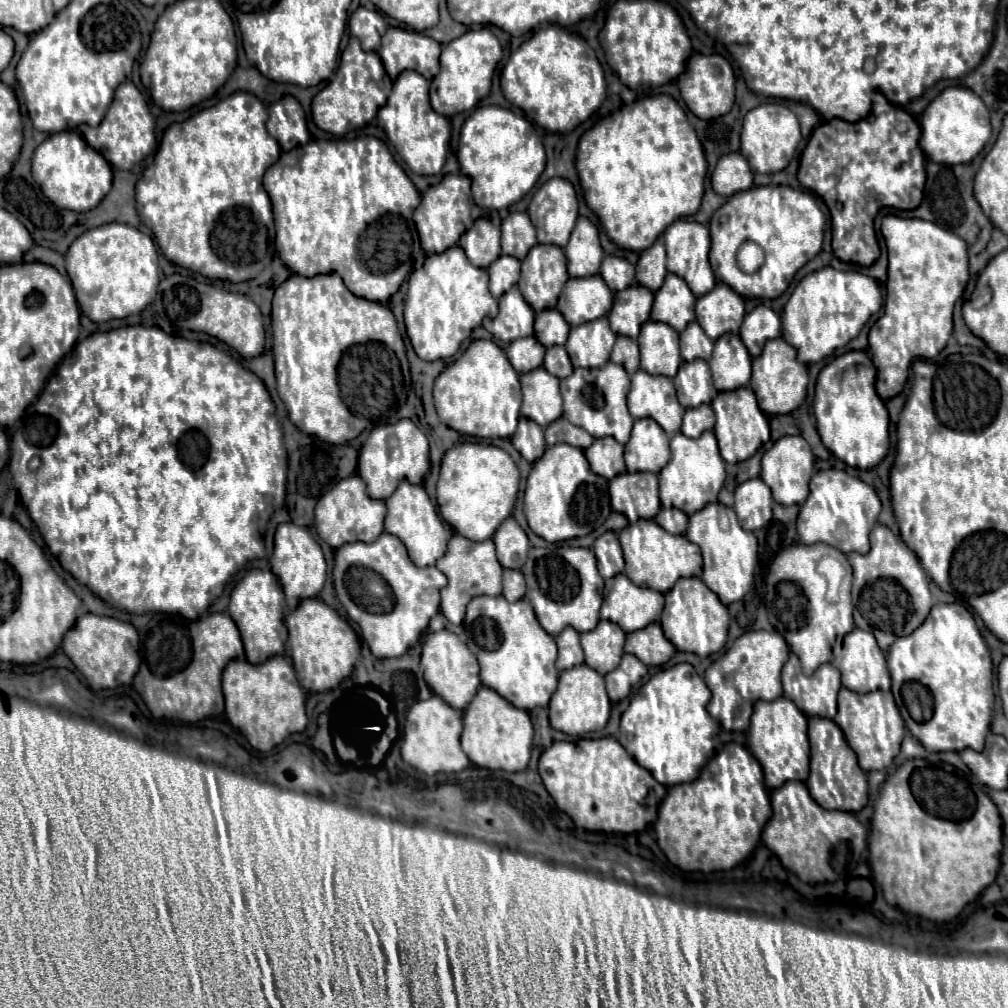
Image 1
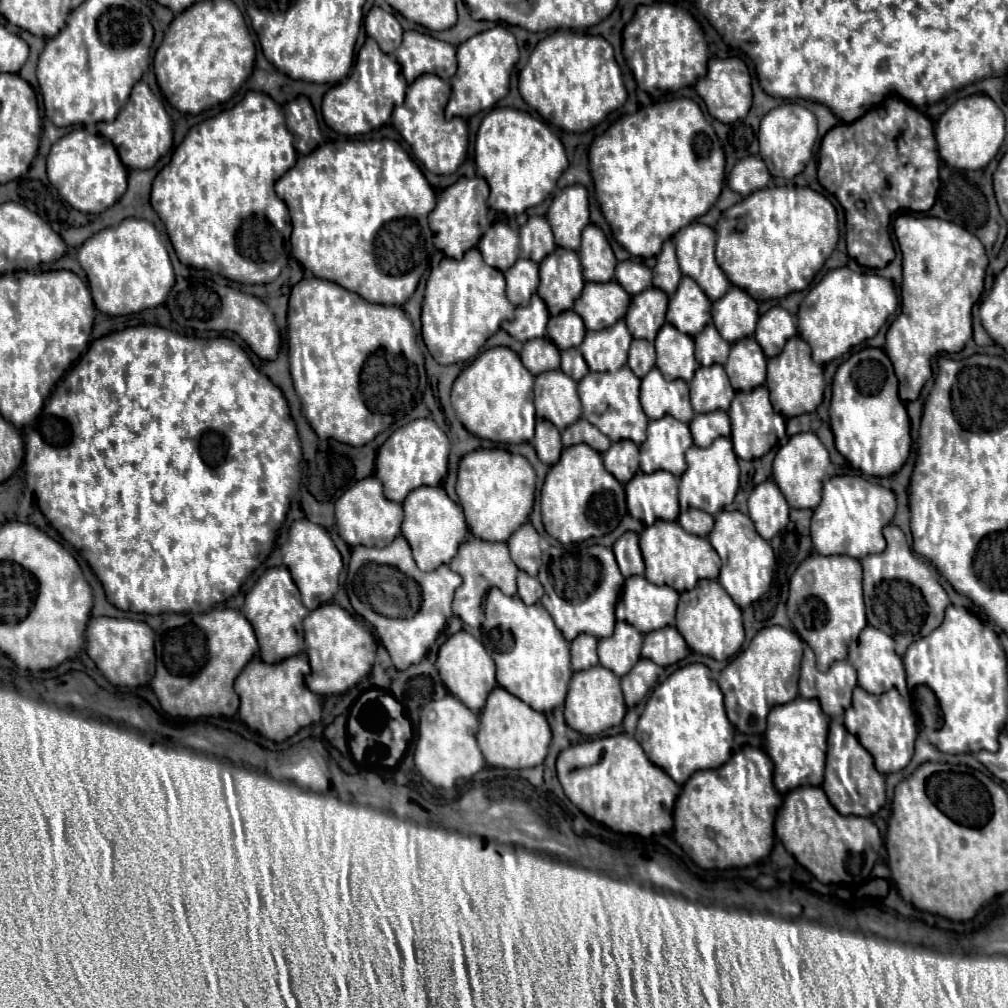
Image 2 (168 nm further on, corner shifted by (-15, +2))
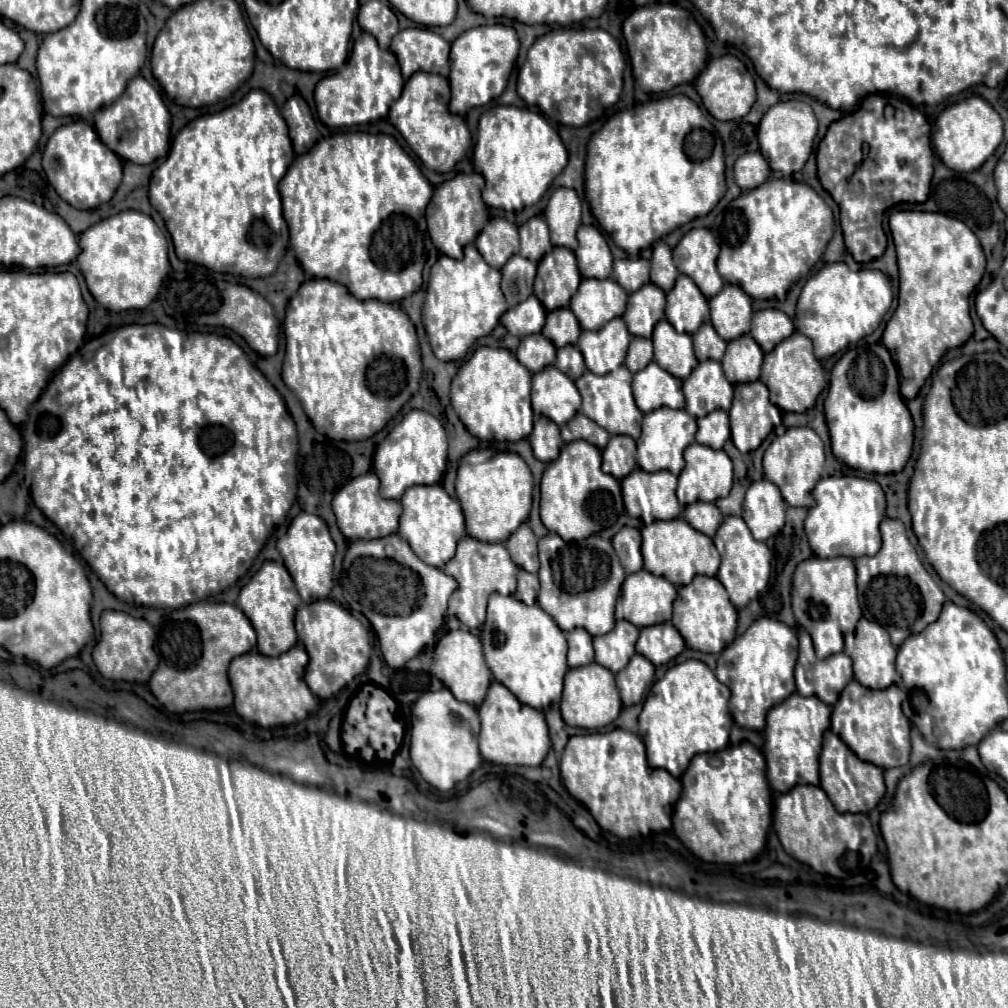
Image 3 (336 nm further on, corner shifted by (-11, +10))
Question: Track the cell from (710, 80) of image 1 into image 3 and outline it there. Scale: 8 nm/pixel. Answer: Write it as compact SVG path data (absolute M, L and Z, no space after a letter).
M723 55L723 57L713 57L709 59L707 67L695 81L695 89L703 99L705 109L719 121L731 121L739 119L749 113L751 105L755 103L755 83L753 77L749 75L747 67L733 55Z

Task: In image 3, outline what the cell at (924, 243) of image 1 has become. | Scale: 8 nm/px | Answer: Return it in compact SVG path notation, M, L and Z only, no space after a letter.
M895 211L889 217L891 235L897 247L899 263L899 305L883 331L883 345L889 349L899 369L901 395L913 399L931 375L933 367L945 355L947 349L963 345L973 335L973 321L969 315L969 297L979 285L985 273L985 253L977 235L959 219L951 219L943 213L929 211Z

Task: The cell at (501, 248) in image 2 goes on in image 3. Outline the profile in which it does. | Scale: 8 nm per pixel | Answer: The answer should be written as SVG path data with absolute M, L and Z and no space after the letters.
M495 217L485 225L483 233L479 233L475 245L491 267L501 269L507 259L519 251L517 225L509 223L507 219Z

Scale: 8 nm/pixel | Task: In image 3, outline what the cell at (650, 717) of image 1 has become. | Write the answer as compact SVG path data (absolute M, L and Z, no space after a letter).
M687 659L673 665L653 683L639 715L639 737L645 743L649 765L665 769L673 777L681 777L691 757L725 749L733 725L727 707L729 697L729 687L723 685L703 661Z

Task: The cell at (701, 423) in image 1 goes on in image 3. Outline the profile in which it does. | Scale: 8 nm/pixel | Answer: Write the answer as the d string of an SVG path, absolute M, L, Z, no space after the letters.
M717 409L707 417L697 419L697 435L695 441L709 445L713 449L721 449L723 443L729 439L729 415L727 411Z

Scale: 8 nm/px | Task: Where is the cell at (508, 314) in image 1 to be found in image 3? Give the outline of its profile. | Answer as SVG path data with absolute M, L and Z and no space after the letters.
M535 295L527 297L527 301L511 307L507 313L503 313L501 323L505 329L515 337L527 337L533 333L539 333L543 329L543 321L547 317L547 311L543 305L539 305L539 299Z

